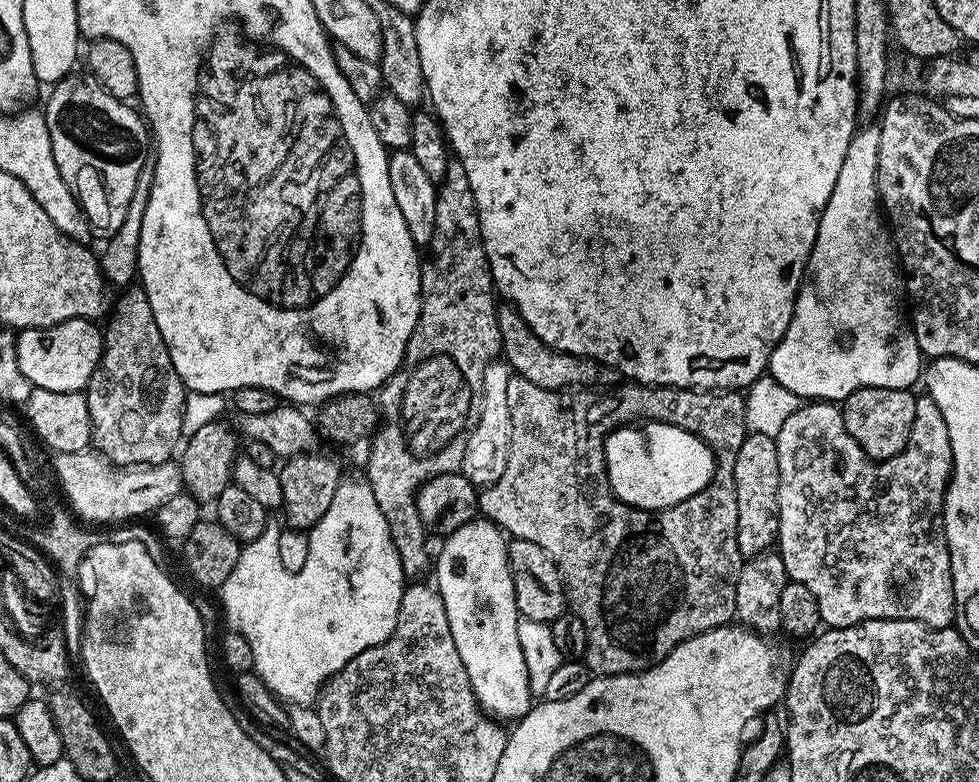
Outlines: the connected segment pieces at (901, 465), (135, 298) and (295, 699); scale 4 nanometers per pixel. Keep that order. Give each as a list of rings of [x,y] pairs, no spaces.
[[[926,394],[916,396],[916,417],[914,418],[914,426],[910,430],[908,445],[898,454],[894,454],[894,458],[890,458],[889,460],[875,461],[871,460],[871,458],[865,454],[862,450],[862,446],[858,446],[858,442],[854,442],[854,438],[850,438],[850,434],[846,430],[843,411],[832,402],[801,403],[800,407],[794,410],[794,414],[790,414],[790,418],[786,418],[786,422],[782,422],[782,430],[778,430],[778,434],[776,435],[776,445],[778,446],[778,478],[780,479],[780,485],[778,486],[778,514],[780,515],[778,551],[782,559],[784,559],[789,581],[794,584],[804,584],[806,590],[810,590],[810,594],[814,594],[814,598],[818,602],[821,621],[823,621],[828,628],[849,628],[850,626],[861,624],[867,620],[916,620],[919,624],[924,624],[927,628],[949,627],[956,619],[956,609],[958,607],[956,595],[954,594],[954,586],[952,585],[948,543],[944,537],[944,495],[948,489],[948,479],[952,477],[952,450],[950,448],[950,430],[946,430],[946,418],[942,418],[942,410],[938,410],[936,403]]]
[[[128,286],[123,289],[124,292],[120,296],[120,301],[115,304],[111,309],[110,315],[107,317],[108,328],[103,329],[104,333],[104,353],[100,359],[100,365],[94,370],[94,374],[90,378],[86,389],[86,395],[88,397],[88,409],[90,410],[90,422],[92,423],[92,444],[95,451],[100,455],[106,457],[106,459],[112,461],[117,466],[131,466],[134,464],[162,464],[165,463],[166,458],[172,451],[177,451],[178,445],[182,440],[182,422],[183,422],[183,410],[184,400],[186,395],[186,389],[182,378],[178,378],[178,370],[174,370],[174,362],[170,358],[170,350],[166,346],[166,342],[162,338],[162,330],[158,330],[158,322],[154,322],[154,310],[150,310],[150,302],[148,296],[144,292],[143,287],[140,286]]]
[[[341,479],[338,490],[334,490],[334,499],[330,502],[330,510],[326,510],[326,514],[322,514],[319,522],[310,529],[308,541],[310,542],[310,554],[306,554],[306,566],[302,566],[302,570],[297,572],[286,570],[282,566],[282,562],[276,557],[278,554],[276,536],[272,534],[265,534],[245,543],[240,550],[238,566],[234,566],[234,570],[230,570],[230,579],[232,584],[236,584],[236,588],[240,588],[240,580],[244,580],[244,628],[239,628],[237,633],[242,634],[242,638],[246,638],[246,642],[250,642],[250,650],[254,650],[254,671],[256,675],[275,696],[289,704],[311,705],[319,697],[320,690],[325,682],[336,672],[342,671],[346,662],[350,662],[358,654],[362,654],[362,650],[386,642],[388,633],[396,629],[396,623],[400,617],[400,603],[406,587],[402,562],[398,558],[398,550],[394,550],[394,542],[390,538],[390,526],[386,526],[386,518],[382,514],[382,510],[378,510],[378,502],[374,502],[372,487],[365,479]]]

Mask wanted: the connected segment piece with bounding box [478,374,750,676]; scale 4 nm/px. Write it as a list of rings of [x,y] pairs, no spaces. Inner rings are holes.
[[[511,375],[507,382],[506,400],[510,413],[510,448],[506,458],[506,470],[498,482],[483,489],[478,496],[478,512],[485,520],[497,524],[509,537],[534,542],[546,550],[546,554],[556,563],[566,589],[566,600],[571,611],[582,618],[582,626],[586,626],[586,642],[588,648],[584,652],[583,662],[588,671],[596,676],[621,676],[627,672],[644,672],[653,668],[674,646],[686,642],[703,632],[722,628],[733,623],[736,614],[736,587],[740,567],[745,562],[738,550],[738,494],[734,478],[734,462],[738,458],[738,450],[742,450],[742,442],[750,429],[746,422],[745,397],[736,390],[701,390],[699,388],[675,388],[669,384],[642,384],[639,382],[621,382],[609,392],[595,389],[550,389],[540,387],[521,376]],[[637,422],[652,422],[658,424],[673,424],[682,430],[694,433],[712,452],[716,460],[716,473],[712,476],[711,484],[705,486],[698,494],[686,498],[669,508],[659,512],[648,512],[645,508],[631,508],[622,503],[612,494],[608,486],[608,475],[605,470],[604,440],[616,428],[635,425]]]

